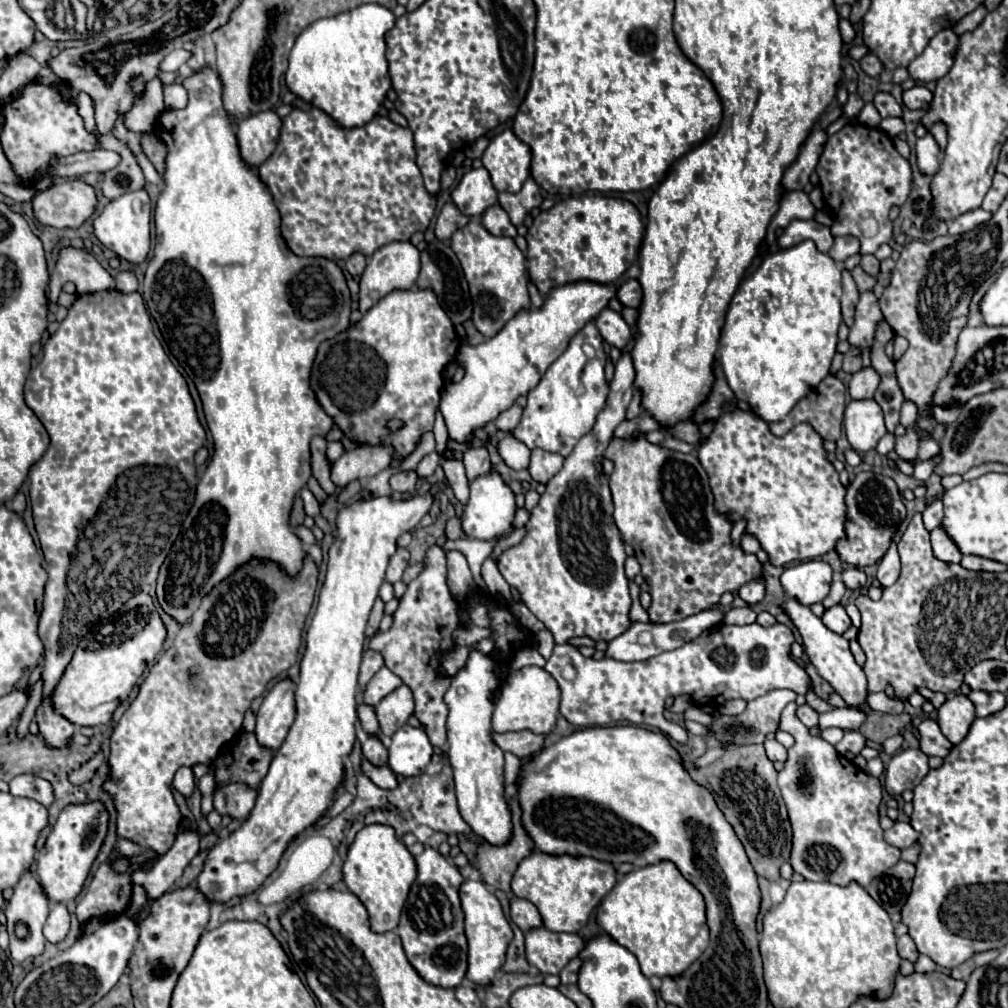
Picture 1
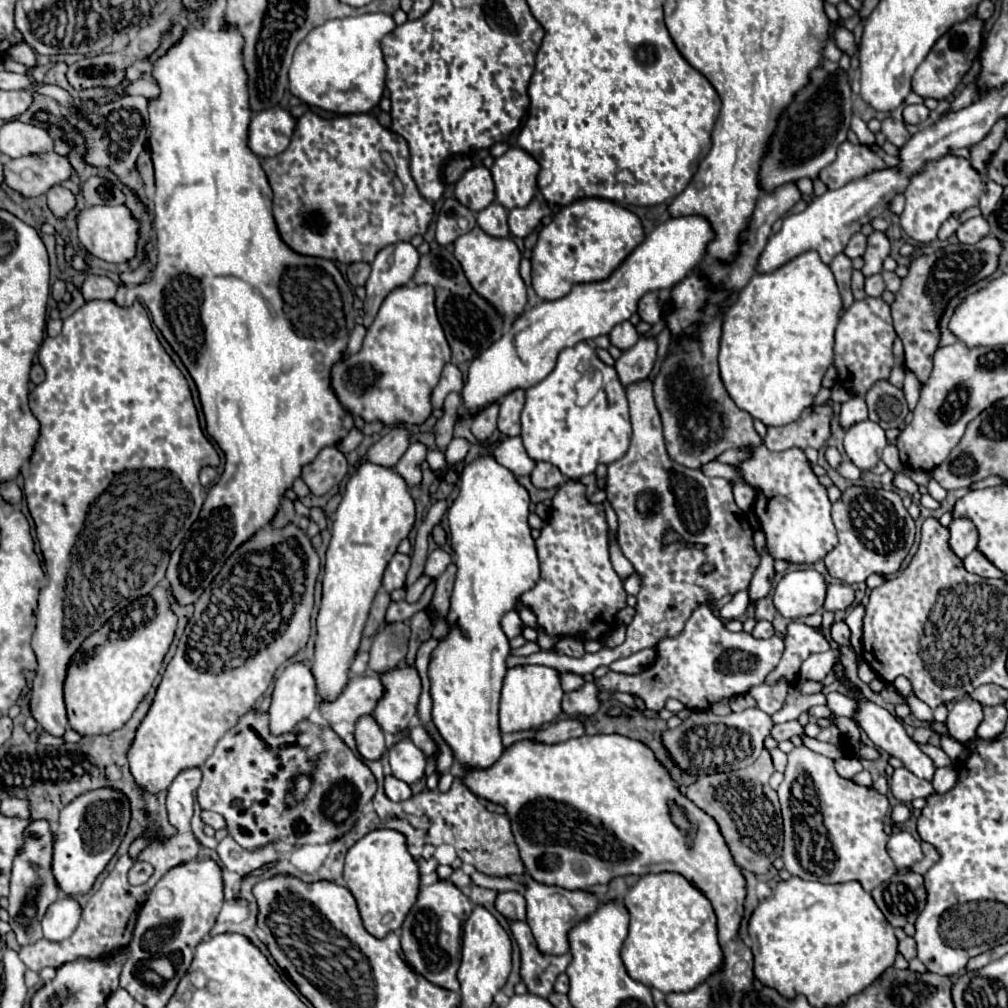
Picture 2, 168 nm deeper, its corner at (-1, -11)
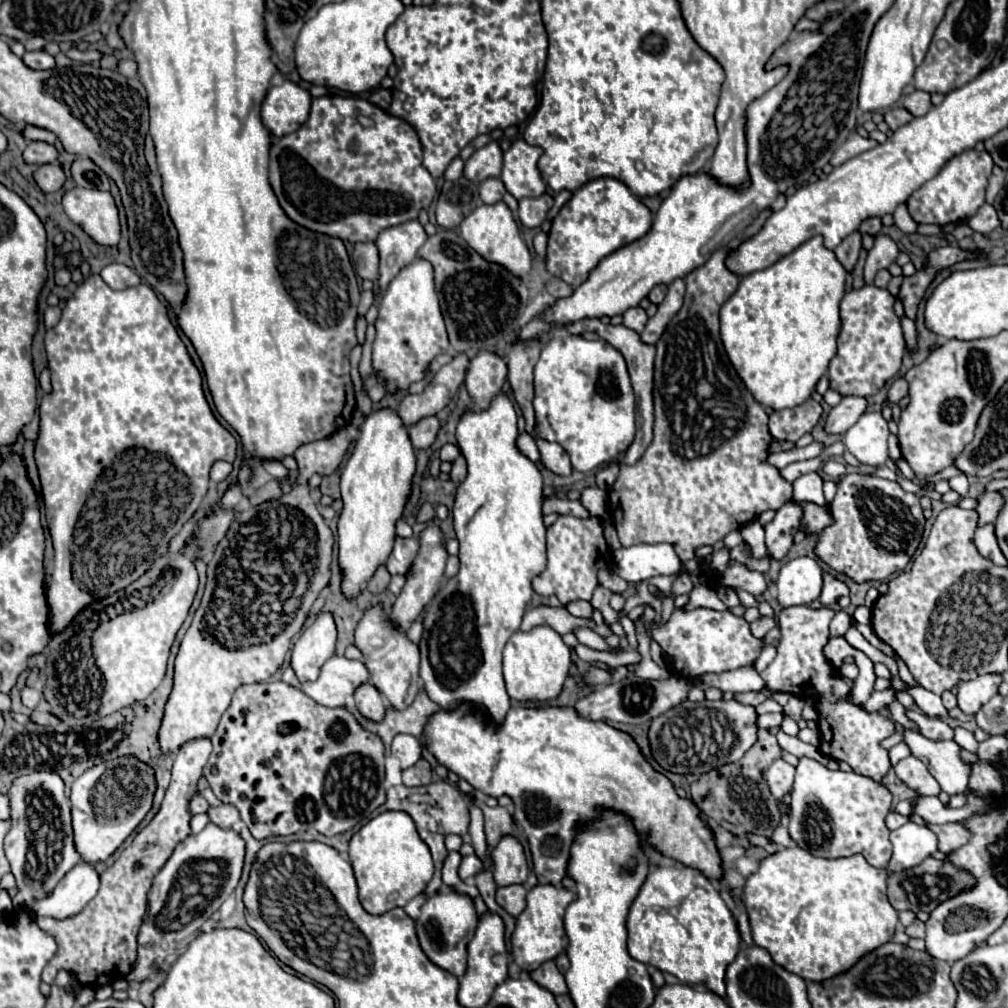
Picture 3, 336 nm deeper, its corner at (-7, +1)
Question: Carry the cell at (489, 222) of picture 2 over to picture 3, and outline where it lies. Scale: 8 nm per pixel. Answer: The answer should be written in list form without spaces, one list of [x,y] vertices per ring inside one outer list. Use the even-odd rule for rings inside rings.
[[[487,178],[479,184],[479,194],[481,194],[481,200],[485,204],[495,204],[503,198],[505,194],[505,186],[499,178]]]

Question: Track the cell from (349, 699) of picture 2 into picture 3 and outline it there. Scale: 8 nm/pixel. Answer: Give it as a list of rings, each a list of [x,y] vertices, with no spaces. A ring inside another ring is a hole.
[[[331,656],[319,672],[315,682],[297,684],[309,698],[321,706],[345,706],[345,696],[353,694],[355,688],[369,680],[369,672],[363,662],[347,660],[345,656]]]

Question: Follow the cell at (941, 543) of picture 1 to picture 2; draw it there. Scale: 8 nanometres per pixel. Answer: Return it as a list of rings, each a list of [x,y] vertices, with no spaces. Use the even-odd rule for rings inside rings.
[[[953,520],[949,524],[949,548],[961,560],[965,560],[977,546],[977,530],[971,520]]]

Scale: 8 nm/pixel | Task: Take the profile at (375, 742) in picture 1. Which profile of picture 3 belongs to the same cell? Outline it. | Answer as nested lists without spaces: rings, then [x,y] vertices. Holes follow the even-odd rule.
[[[365,682],[363,686],[359,686],[359,690],[355,690],[353,698],[363,716],[367,716],[371,720],[383,718],[383,714],[385,714],[383,696],[379,694],[379,690],[375,690],[375,686],[371,682]]]

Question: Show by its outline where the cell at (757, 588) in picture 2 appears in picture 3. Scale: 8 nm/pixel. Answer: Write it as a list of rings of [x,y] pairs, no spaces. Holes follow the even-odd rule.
[[[791,500],[785,502],[779,510],[773,522],[765,526],[765,536],[767,536],[767,554],[771,558],[783,558],[787,550],[793,544],[793,534],[799,530],[803,518],[803,508],[799,502]]]

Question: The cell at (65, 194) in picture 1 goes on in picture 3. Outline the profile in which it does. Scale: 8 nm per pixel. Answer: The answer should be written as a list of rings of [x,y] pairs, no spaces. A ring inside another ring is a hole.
[[[41,164],[41,166],[37,166],[37,170],[33,172],[33,178],[35,178],[35,184],[43,192],[57,192],[57,190],[61,190],[61,186],[65,182],[65,174],[63,174],[59,164]]]

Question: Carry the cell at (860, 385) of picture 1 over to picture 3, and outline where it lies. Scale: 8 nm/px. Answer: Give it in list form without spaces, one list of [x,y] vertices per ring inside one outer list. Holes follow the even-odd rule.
[[[847,396],[843,398],[825,418],[825,432],[827,434],[845,434],[847,428],[851,428],[857,418],[867,410],[867,400],[859,396]]]

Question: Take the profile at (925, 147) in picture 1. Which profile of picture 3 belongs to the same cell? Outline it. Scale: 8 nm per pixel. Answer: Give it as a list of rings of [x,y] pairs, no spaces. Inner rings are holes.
[[[965,150],[957,154],[943,166],[943,170],[935,178],[925,182],[919,190],[915,190],[909,196],[907,208],[911,218],[917,224],[937,224],[937,226],[971,218],[979,210],[979,206],[985,204],[985,188],[991,176],[991,168],[993,168],[993,160],[985,150],[983,152]]]

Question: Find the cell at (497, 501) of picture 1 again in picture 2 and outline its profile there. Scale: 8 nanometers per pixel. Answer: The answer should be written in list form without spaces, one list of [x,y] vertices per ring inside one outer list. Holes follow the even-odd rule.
[[[481,456],[463,468],[459,496],[449,508],[449,540],[457,556],[457,580],[451,612],[447,614],[453,630],[433,650],[429,678],[433,724],[449,744],[455,762],[465,770],[487,770],[503,754],[497,708],[507,670],[505,658],[511,648],[499,620],[515,608],[519,596],[531,590],[540,578],[527,514],[527,490],[493,456]]]

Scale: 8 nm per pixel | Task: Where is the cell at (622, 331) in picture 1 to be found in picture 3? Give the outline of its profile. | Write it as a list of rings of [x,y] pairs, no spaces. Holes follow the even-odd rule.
[[[635,306],[635,308],[631,308],[631,310],[627,310],[625,314],[623,314],[623,324],[627,326],[627,328],[631,328],[631,330],[635,330],[635,332],[641,332],[643,328],[645,328],[645,324],[647,324],[647,314],[645,314],[645,310],[641,308],[641,306]]]

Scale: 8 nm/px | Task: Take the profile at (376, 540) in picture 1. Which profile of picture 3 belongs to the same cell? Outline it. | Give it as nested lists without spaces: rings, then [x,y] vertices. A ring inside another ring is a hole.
[[[379,408],[363,416],[359,438],[341,472],[343,512],[339,516],[339,566],[343,570],[343,592],[357,596],[379,564],[387,560],[395,540],[395,522],[401,518],[411,478],[415,474],[415,450],[407,426],[395,408]]]

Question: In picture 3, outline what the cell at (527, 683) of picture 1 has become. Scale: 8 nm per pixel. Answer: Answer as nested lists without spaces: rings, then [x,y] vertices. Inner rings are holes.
[[[535,626],[527,632],[517,630],[503,650],[503,676],[513,700],[551,700],[557,698],[567,678],[571,650],[551,626]]]

